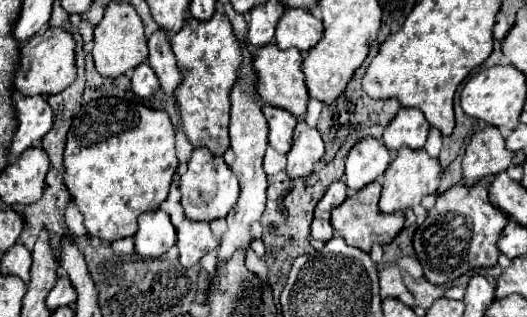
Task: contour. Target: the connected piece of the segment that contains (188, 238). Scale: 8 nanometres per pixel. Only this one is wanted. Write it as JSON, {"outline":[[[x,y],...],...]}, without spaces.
{"outline":[[[184,218],[178,228],[178,248],[180,248],[180,262],[184,268],[190,268],[200,262],[204,254],[214,250],[218,240],[210,230],[210,222],[194,222]]]}

